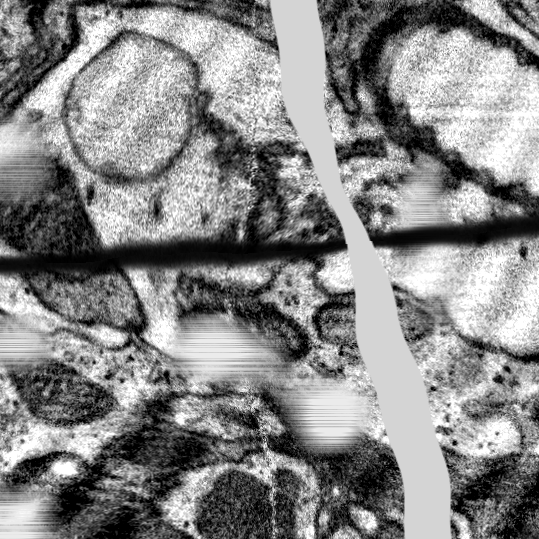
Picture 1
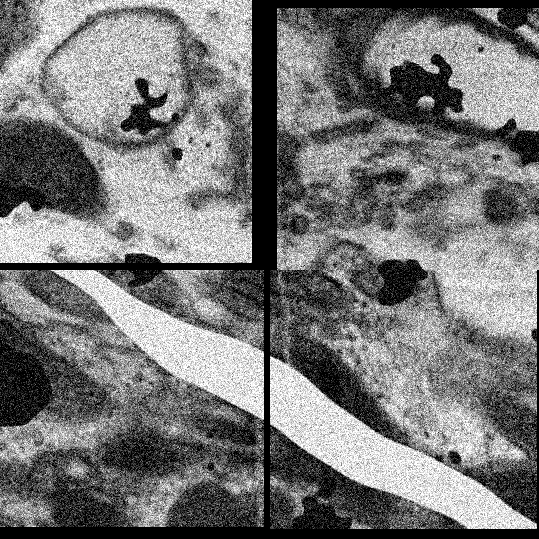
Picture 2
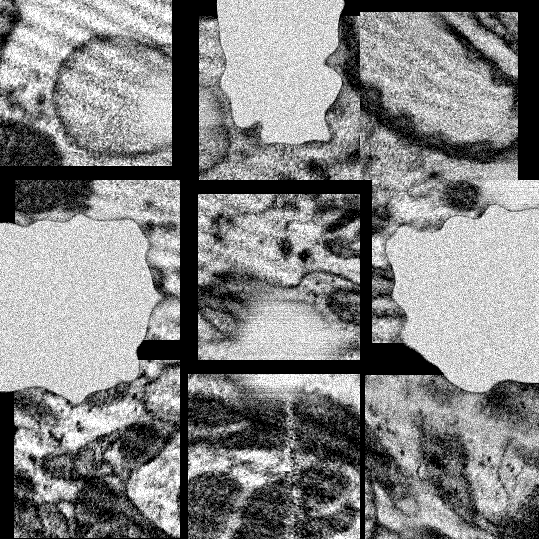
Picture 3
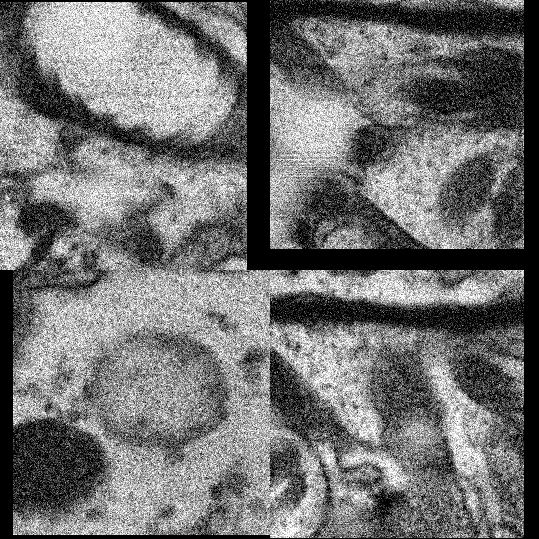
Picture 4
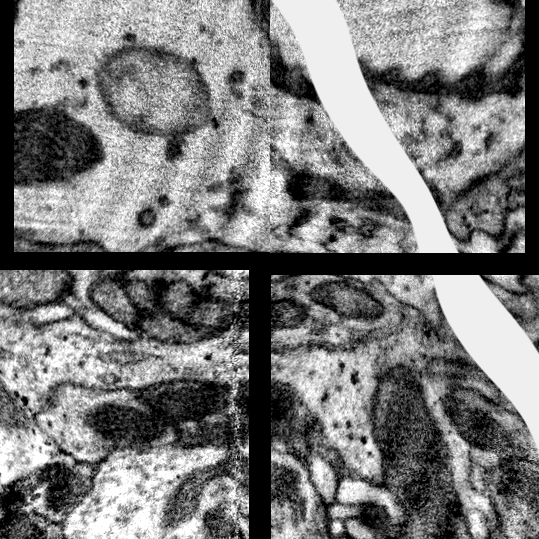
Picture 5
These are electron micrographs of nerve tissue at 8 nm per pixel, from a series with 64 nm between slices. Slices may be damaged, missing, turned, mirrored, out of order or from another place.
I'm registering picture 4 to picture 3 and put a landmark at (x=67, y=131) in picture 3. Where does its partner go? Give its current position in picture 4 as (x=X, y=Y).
(x=105, y=428)

